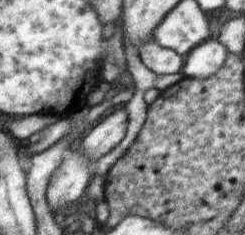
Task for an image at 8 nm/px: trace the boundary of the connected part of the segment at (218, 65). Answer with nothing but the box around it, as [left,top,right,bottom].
[183,39,228,79]

